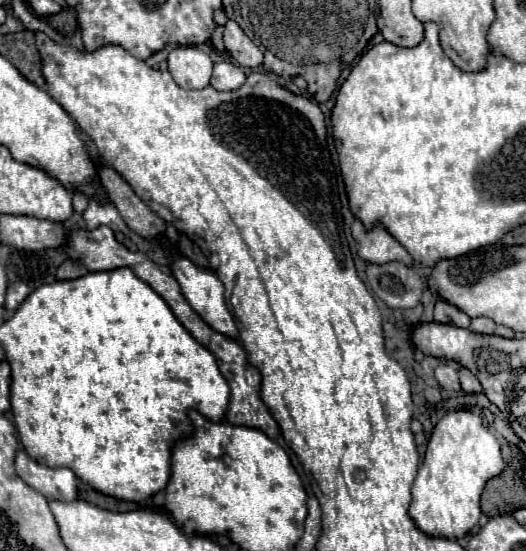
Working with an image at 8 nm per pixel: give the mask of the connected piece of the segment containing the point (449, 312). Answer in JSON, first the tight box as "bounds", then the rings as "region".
{"bounds":[435,300,471,328],"region":[[[437,300],[437,304],[435,304],[435,322],[453,324],[453,326],[459,326],[459,328],[469,328],[471,318],[467,314],[463,314],[461,310],[457,310],[455,306],[451,306],[443,300]]]}

